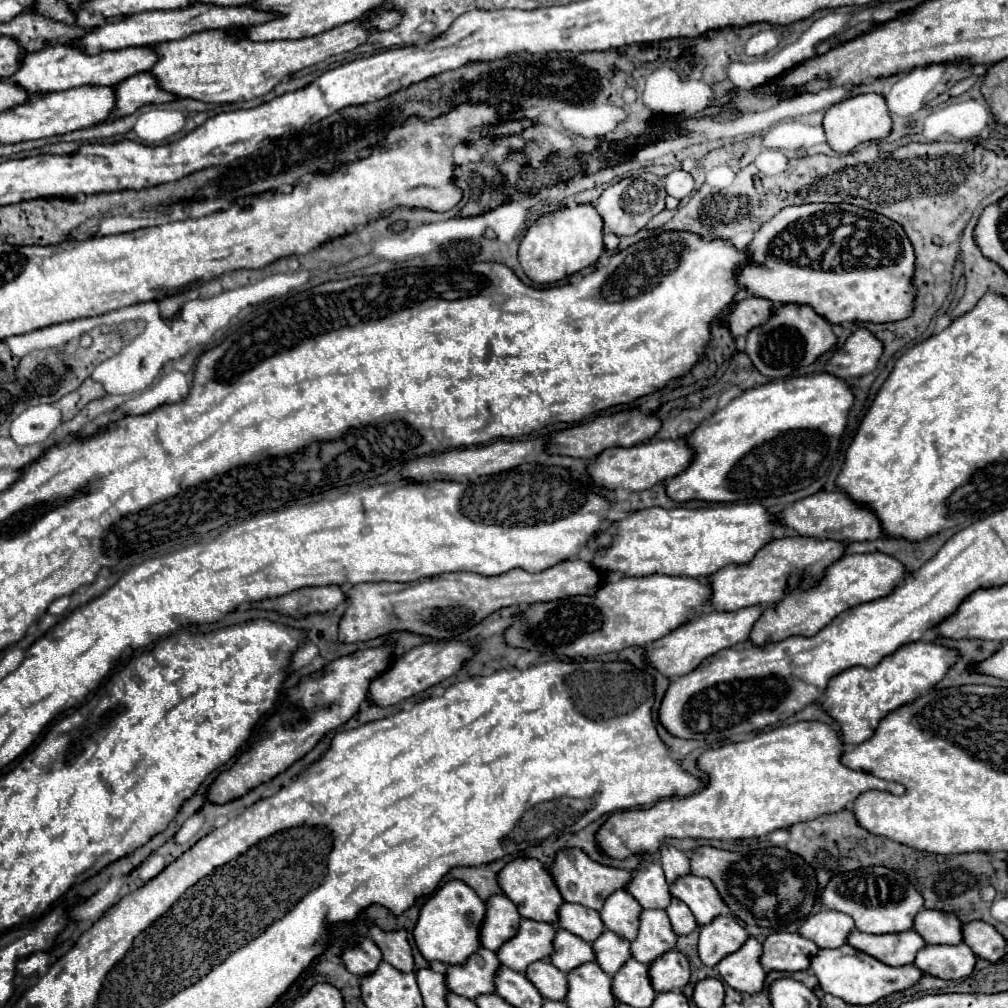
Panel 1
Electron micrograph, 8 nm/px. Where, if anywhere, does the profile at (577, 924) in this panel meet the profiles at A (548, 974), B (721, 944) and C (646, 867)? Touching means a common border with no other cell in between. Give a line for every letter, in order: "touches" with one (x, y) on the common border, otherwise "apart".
A: apart
B: apart
C: apart

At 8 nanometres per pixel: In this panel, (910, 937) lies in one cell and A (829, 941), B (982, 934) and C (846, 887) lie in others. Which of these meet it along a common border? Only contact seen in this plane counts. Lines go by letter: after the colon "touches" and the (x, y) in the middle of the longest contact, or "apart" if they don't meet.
A: touches (848, 935)
B: apart
C: touches (882, 934)

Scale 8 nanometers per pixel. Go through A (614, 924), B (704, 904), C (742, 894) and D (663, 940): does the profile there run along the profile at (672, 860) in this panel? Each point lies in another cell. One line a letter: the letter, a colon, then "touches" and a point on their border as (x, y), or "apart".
A: apart
B: touches (679, 877)
C: touches (690, 863)
D: apart

